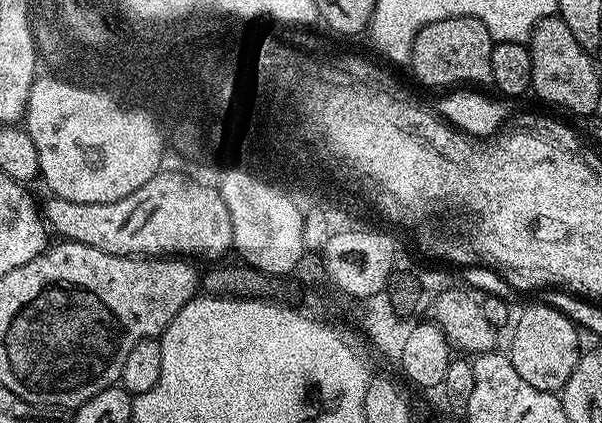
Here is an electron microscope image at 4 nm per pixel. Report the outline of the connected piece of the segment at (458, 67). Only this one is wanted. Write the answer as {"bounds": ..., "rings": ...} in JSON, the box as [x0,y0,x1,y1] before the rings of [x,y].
{"bounds":[409,16,495,88],"rings":[[[457,16],[456,18],[446,18],[437,20],[425,28],[413,40],[413,48],[409,59],[409,67],[415,73],[415,78],[419,82],[424,82],[427,86],[445,86],[443,88],[459,88],[464,84],[479,84],[475,82],[491,82],[493,76],[493,48],[495,42],[492,39],[489,28],[481,24],[481,20],[476,18],[466,18]]]}

